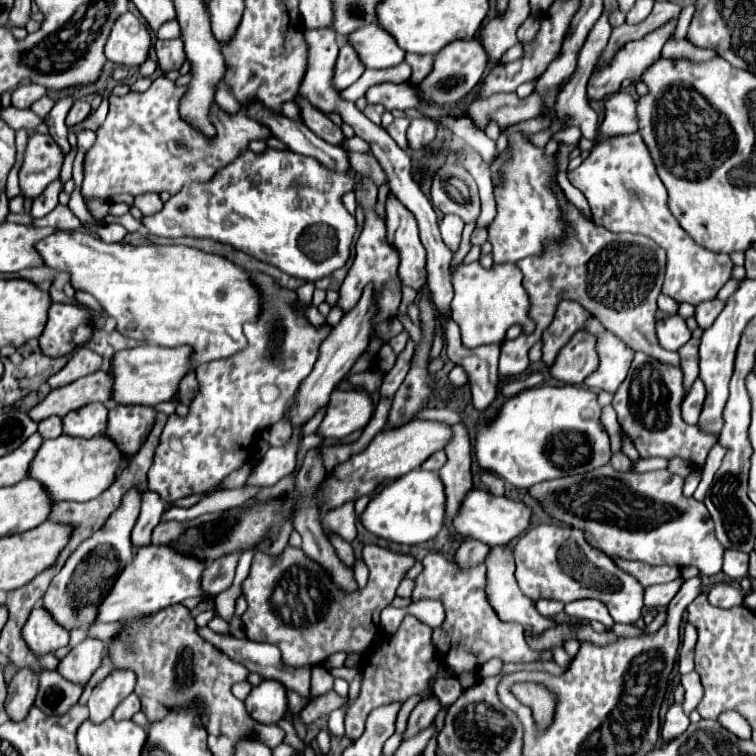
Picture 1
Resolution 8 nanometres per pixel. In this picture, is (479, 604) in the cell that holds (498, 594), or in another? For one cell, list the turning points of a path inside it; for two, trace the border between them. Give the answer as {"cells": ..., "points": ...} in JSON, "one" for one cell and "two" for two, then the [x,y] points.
{"cells":"two","points":[[485,563],[487,574],[486,592],[493,609],[495,609],[504,622],[517,622],[522,626],[522,630],[525,631]]}

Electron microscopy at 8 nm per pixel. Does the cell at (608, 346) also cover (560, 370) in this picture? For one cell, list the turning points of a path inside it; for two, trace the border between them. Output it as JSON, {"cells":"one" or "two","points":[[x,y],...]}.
{"cells":"two","points":[[583,386],[585,379],[599,368],[600,363],[597,353],[598,337],[594,333],[588,332],[585,328]]}

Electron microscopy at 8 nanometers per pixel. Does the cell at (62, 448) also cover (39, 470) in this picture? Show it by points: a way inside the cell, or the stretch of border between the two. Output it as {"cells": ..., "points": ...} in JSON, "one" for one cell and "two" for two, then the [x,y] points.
{"cells":"one","points":[[51,458]]}

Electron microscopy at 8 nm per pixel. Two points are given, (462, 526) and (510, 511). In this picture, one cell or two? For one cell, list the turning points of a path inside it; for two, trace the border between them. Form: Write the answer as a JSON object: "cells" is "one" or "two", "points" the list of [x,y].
{"cells":"one","points":[[467,520]]}

